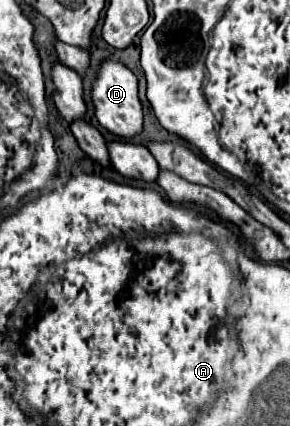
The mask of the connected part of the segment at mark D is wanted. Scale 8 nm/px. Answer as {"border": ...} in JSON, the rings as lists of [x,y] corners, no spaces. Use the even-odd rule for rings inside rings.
{"border":[[[104,59],[100,63],[96,81],[90,91],[90,99],[96,111],[96,119],[110,133],[120,137],[134,137],[142,131],[142,105],[138,99],[138,79],[124,63],[116,59]]]}

